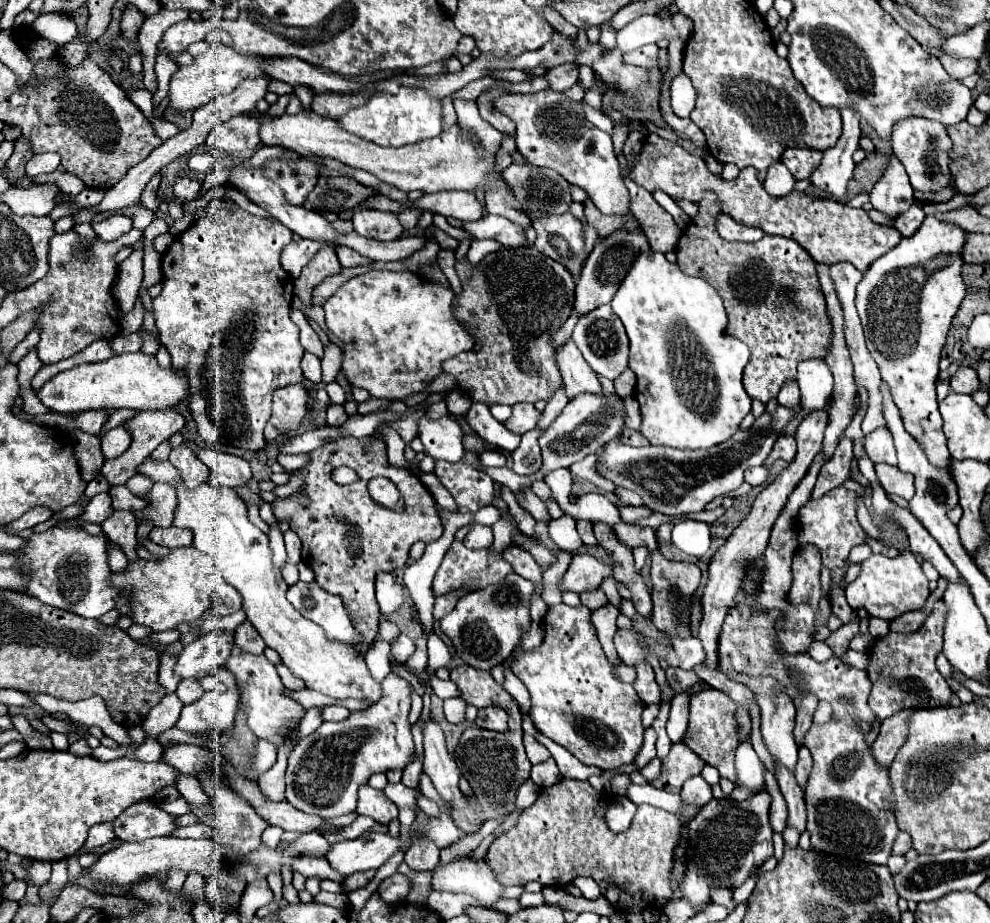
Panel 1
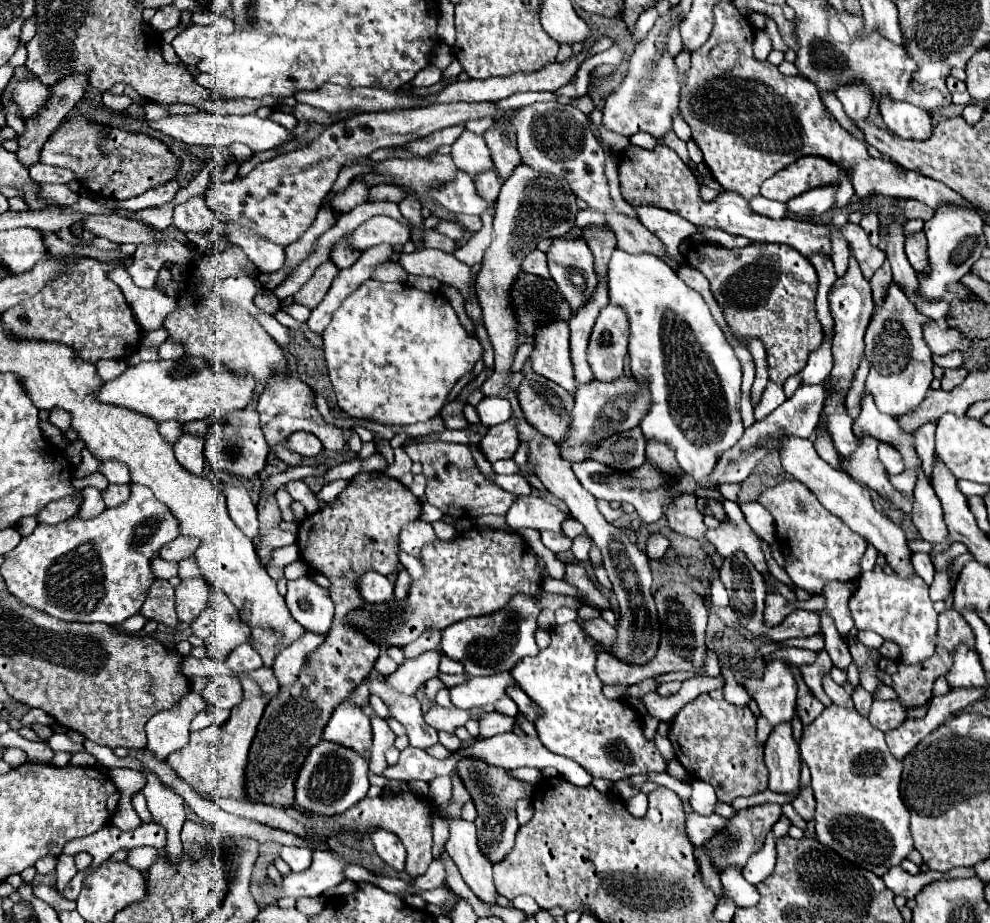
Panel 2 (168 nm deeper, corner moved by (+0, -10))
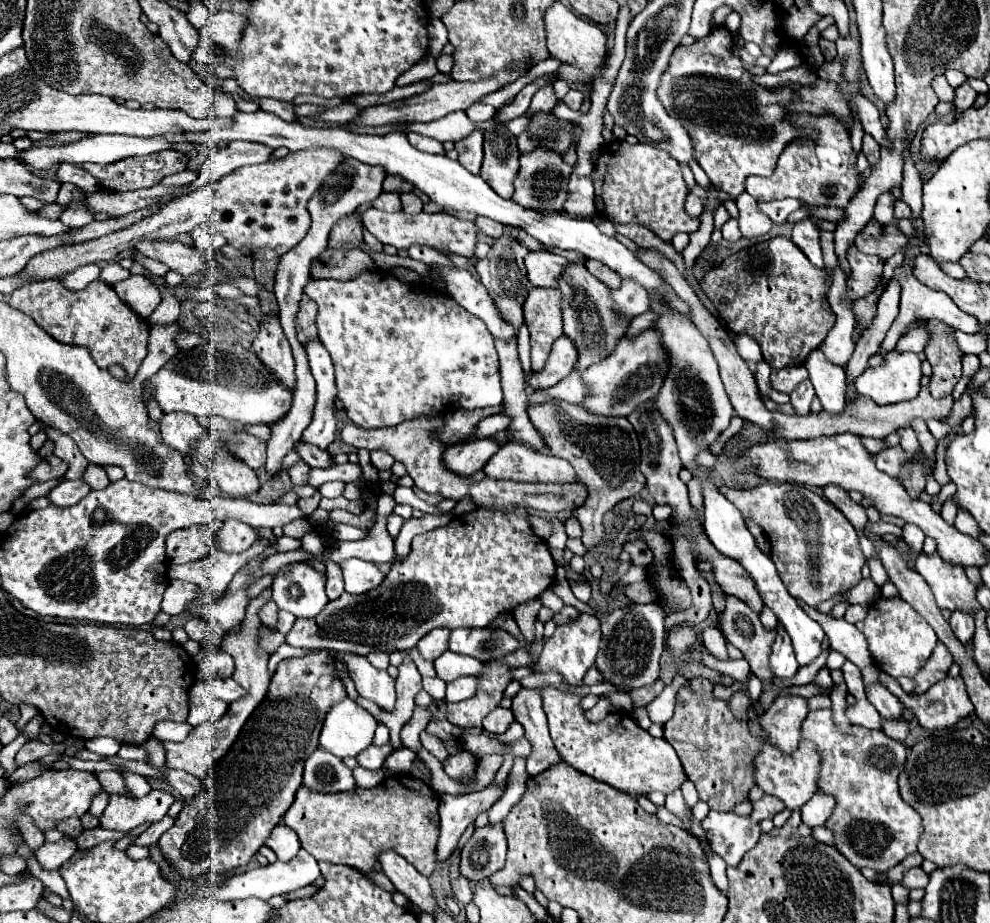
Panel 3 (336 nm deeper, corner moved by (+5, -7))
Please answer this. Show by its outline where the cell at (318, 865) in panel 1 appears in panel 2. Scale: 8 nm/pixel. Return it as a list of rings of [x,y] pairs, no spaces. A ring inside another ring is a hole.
[[[282,846],[280,850],[280,858],[294,870],[294,872],[302,872],[310,866],[312,860],[312,852],[308,848],[302,846]]]

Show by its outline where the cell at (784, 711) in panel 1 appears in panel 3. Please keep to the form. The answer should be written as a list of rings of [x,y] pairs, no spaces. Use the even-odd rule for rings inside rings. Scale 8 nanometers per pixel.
[[[781,623],[777,625],[777,639],[775,639],[773,649],[771,649],[769,669],[773,671],[775,679],[781,679],[781,681],[793,677],[797,673],[797,669],[799,669],[795,653],[793,653],[793,647],[791,647],[791,639],[785,633]]]

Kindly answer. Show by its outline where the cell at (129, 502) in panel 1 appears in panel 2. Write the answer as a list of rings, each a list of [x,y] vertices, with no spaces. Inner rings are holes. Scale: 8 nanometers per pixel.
[[[110,484],[110,486],[108,486],[106,490],[102,490],[100,494],[102,494],[106,506],[116,506],[116,504],[122,504],[122,502],[128,500],[128,496],[130,496],[130,488],[128,488],[126,484],[122,484],[122,486]]]

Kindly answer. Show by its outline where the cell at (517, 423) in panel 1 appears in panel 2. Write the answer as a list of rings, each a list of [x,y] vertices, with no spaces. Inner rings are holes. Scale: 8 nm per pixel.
[[[514,420],[492,426],[490,432],[478,442],[478,448],[482,450],[482,454],[490,464],[494,464],[500,458],[512,458],[518,446],[520,446],[520,440],[518,440]]]

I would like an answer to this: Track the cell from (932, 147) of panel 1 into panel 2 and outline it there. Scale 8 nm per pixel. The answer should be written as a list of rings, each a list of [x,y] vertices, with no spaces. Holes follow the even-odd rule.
[[[882,92],[880,114],[888,130],[900,138],[926,140],[932,134],[932,118],[922,108],[908,102],[896,102],[888,92]]]

